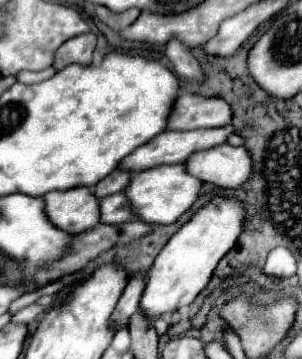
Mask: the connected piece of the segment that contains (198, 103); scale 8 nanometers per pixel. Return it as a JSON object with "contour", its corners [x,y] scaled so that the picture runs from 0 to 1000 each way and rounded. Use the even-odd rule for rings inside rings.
{"contour":[[[596,265],[556,337],[556,359],[695,359],[768,343],[768,304],[722,270]]]}

